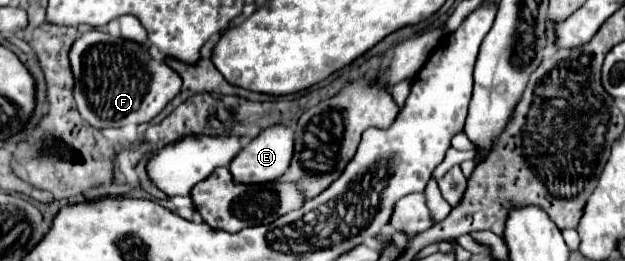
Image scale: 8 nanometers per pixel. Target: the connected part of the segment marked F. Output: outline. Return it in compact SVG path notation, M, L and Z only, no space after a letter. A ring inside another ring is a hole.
M90 29L82 37L78 37L70 49L70 65L74 71L74 99L78 103L80 115L96 129L106 129L106 127L120 129L128 123L140 125L154 119L178 95L182 87L182 79L164 61L156 61L150 57L152 55L148 45L124 37L114 37L100 29Z

